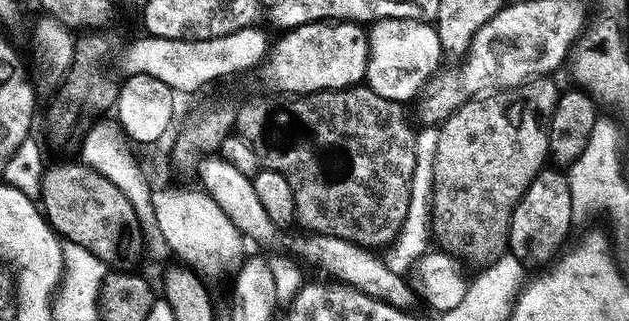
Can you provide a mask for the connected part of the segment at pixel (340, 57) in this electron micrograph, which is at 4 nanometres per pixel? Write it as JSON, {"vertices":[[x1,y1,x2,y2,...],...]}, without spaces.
{"vertices":[[328,20,325,22,310,22,304,26,293,26,282,31,283,34,279,39,270,43,269,49,266,52,266,57,261,62,261,69,263,68,263,78,267,82,272,82,276,86,278,93,283,96,290,96,292,94,312,94,318,90,342,90,350,87,352,84,360,83,367,72,367,35,362,25,356,24,351,20,343,20,336,24,334,21]]}

